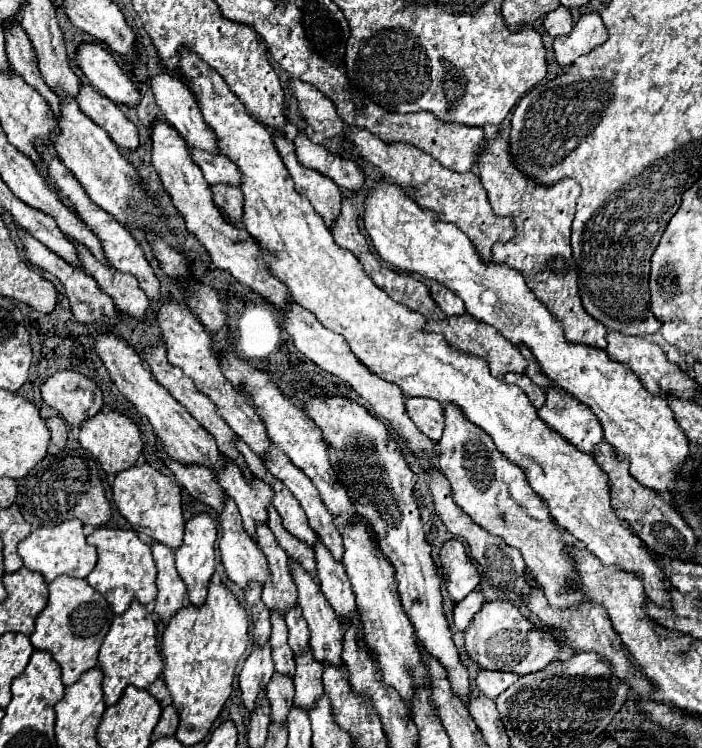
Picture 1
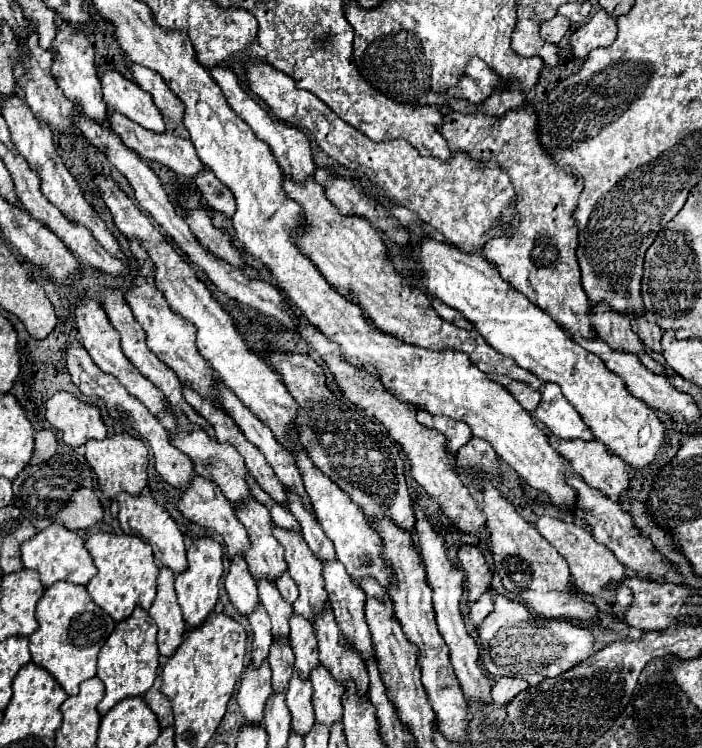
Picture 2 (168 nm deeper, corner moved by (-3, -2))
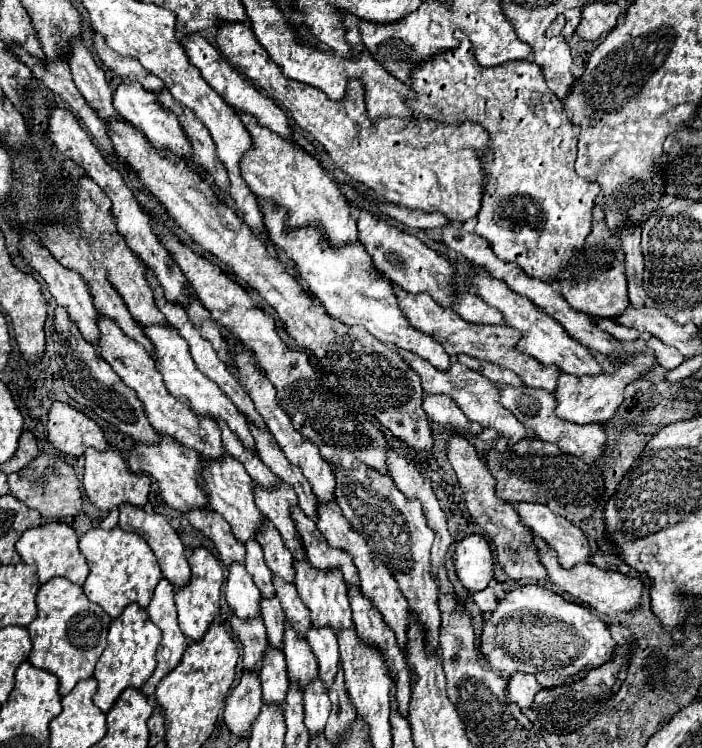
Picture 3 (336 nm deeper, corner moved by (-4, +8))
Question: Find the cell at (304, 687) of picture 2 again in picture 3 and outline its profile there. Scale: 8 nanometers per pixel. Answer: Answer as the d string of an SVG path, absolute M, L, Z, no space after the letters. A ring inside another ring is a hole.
M291 626L285 628L285 646L283 646L285 658L287 658L287 670L289 670L289 682L299 684L301 690L305 690L307 682L313 682L317 678L317 660L311 654L311 648L305 638L301 638Z

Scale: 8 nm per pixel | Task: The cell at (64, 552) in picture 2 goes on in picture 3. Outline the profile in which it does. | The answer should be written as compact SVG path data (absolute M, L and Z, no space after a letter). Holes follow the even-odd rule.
M49 522L49 524L41 524L37 528L25 530L17 542L17 552L21 554L23 562L37 566L37 576L39 576L41 584L51 580L53 576L63 576L75 584L83 584L89 574L87 560L79 552L79 538L75 534L75 530L65 522Z

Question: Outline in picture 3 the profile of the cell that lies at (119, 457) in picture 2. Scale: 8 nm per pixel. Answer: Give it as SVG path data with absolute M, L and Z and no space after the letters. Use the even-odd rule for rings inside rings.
M107 448L103 452L99 450L87 450L85 452L85 470L83 470L83 488L89 500L101 508L101 510L111 510L123 502L129 502L133 506L143 506L149 496L149 476L145 474L135 474L129 470L123 454L119 448Z

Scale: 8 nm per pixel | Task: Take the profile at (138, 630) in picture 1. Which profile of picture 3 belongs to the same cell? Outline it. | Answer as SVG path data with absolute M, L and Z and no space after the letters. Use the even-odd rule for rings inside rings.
M129 604L121 612L121 616L117 616L111 622L109 636L107 636L107 648L103 650L95 666L95 674L93 674L99 682L93 702L103 712L107 712L113 706L113 702L125 688L129 686L141 688L149 680L149 676L155 670L155 652L159 648L159 638L161 638L161 630L147 618L147 610L141 608L139 604Z

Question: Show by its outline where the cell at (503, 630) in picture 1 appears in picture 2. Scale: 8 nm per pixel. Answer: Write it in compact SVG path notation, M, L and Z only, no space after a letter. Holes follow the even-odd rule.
M496 598L494 612L478 626L478 650L482 668L500 678L492 688L492 700L506 706L528 684L536 686L546 678L560 676L580 662L594 656L594 636L588 628L574 626L566 620L546 620L534 614L524 602ZM510 676L510 678L502 678ZM522 678L522 680L520 680Z

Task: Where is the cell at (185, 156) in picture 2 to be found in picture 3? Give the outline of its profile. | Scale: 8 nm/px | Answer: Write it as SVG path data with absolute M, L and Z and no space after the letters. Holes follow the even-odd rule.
M77 42L69 52L69 66L73 72L73 80L79 88L79 92L85 96L87 104L103 118L103 120L121 120L119 114L115 114L115 108L111 104L113 90L109 88L105 80L105 72L97 66L91 52Z

